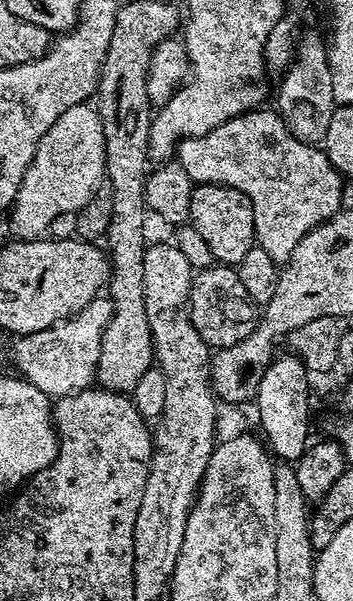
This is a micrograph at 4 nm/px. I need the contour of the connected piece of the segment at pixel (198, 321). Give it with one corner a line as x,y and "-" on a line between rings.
224,264
202,269
194,277
187,313
191,324
210,348
239,345
253,335
259,321
258,307
249,299
247,288
243,288
240,273
234,267

